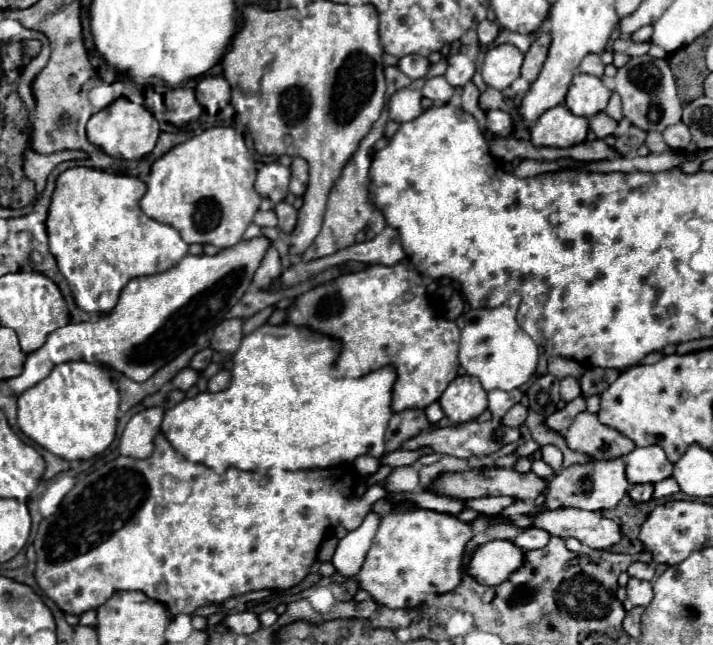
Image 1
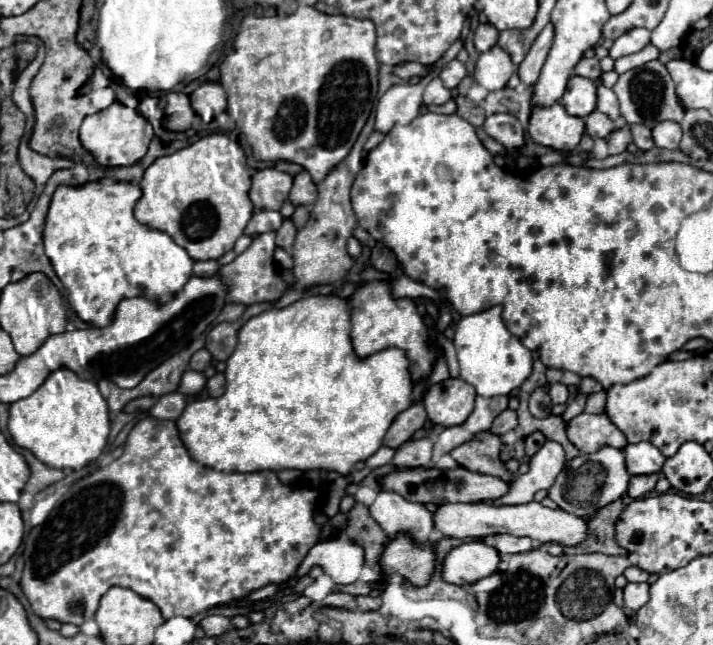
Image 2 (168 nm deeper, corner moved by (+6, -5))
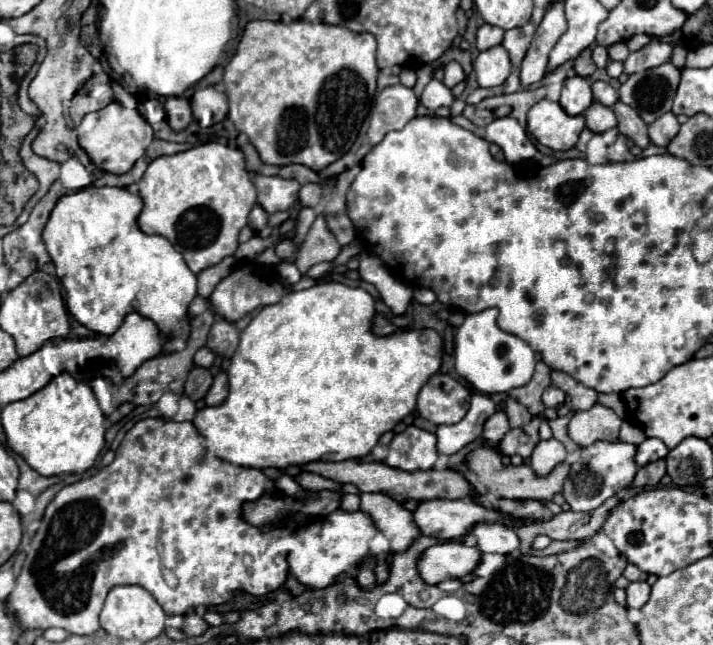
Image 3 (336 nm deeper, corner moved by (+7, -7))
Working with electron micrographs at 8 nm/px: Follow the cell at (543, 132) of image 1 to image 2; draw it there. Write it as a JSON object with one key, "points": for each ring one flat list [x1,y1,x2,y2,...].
{"points":[[560,102,552,106,536,106,530,116,528,132,534,142,554,148,558,152,570,152,580,144,584,134,584,120,570,116]]}

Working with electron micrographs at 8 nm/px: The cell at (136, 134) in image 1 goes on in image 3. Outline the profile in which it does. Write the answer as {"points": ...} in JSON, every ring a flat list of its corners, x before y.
{"points":[[111,102,103,110,87,114,77,128,77,136,81,148,89,154,97,168,111,174,125,174,145,154,153,140,153,128,137,110,129,110,119,102]]}

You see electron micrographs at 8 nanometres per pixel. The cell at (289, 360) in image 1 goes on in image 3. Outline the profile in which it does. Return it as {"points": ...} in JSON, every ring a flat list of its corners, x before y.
{"points":[[325,282,315,284,301,292,285,294,277,304,265,306,241,332,239,348,231,358,231,366,227,370,229,376,229,396,219,406,205,406,197,410,193,418,193,426,197,432,205,438,205,446,211,454,221,458,223,462,243,466,243,468,287,468,287,466,303,466,309,462,341,462,341,460,357,460,371,452,371,448,379,442,379,438,393,430,405,416,409,416,415,410,415,400,421,390,421,386,439,370,441,366,441,336,437,334,435,342,435,330,403,330,395,332,391,336,375,336,371,332,371,318,375,314,375,300,369,292,363,288,349,288,339,282]]}

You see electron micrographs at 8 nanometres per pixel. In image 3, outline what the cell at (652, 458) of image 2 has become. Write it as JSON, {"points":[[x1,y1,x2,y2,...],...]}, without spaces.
{"points":[[647,438,643,444,637,446,637,454,635,454,635,462,637,466,647,466,649,462,657,462,661,458,667,456,667,446,657,440,657,438]]}

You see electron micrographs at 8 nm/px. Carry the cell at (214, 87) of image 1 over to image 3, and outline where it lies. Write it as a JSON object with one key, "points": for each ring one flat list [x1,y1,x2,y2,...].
{"points":[[215,86,197,88,191,98,193,116,201,126,211,126,227,116,227,96]]}

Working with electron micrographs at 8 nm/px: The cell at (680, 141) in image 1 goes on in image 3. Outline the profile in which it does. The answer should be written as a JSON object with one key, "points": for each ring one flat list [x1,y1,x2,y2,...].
{"points":[[673,112,663,114,661,118,657,118,657,122,649,124,649,138,655,146,669,146,669,142,677,136,679,130,679,122,675,118]]}

